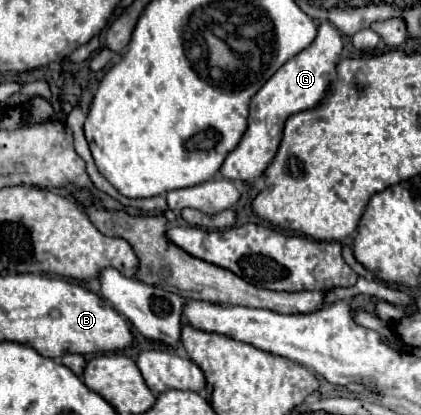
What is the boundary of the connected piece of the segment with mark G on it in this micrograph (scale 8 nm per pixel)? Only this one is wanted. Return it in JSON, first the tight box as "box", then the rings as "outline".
{"box":[219,22,343,184],"outline":[[[325,22],[319,26],[319,32],[317,32],[317,38],[313,40],[313,44],[307,46],[305,50],[301,50],[291,60],[287,60],[261,86],[261,90],[251,100],[247,130],[245,130],[243,138],[239,140],[239,144],[235,146],[235,150],[231,150],[227,154],[227,158],[219,170],[225,178],[253,184],[257,178],[261,178],[265,174],[267,166],[273,162],[273,158],[279,150],[285,120],[291,114],[297,114],[301,110],[309,110],[323,100],[329,82],[333,82],[333,78],[337,76],[335,64],[337,64],[337,56],[341,54],[341,48],[343,48],[343,42],[341,42],[339,30],[333,24]]]}

